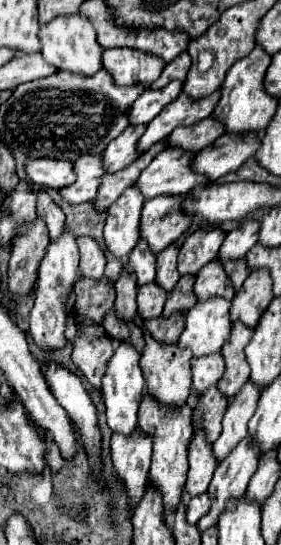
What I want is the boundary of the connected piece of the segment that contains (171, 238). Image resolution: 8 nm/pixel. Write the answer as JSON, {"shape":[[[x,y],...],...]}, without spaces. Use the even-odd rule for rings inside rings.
{"shape":[[[155,196],[145,202],[141,214],[141,238],[149,242],[149,248],[159,254],[173,244],[191,224],[191,216],[185,214],[183,196]]]}

